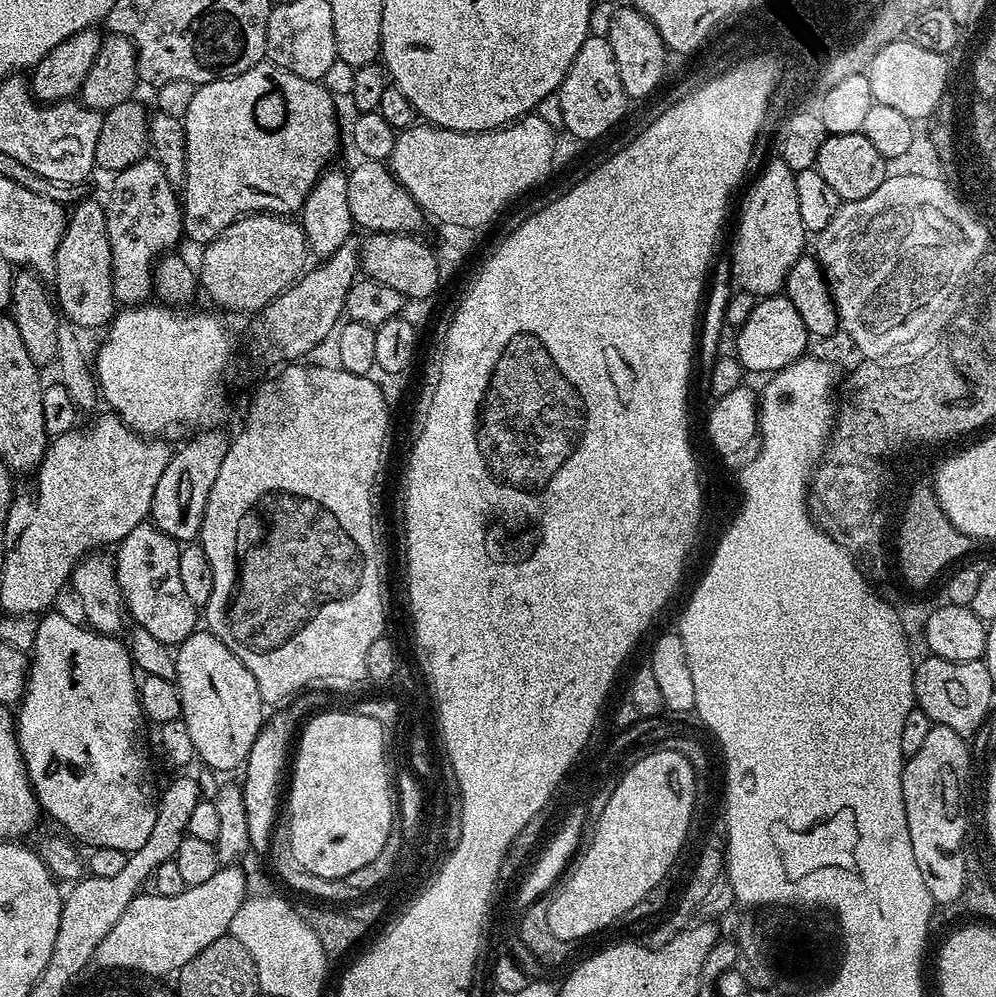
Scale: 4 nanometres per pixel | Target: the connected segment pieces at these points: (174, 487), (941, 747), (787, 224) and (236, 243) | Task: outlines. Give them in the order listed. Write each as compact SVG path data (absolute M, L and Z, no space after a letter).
M200 430L193 435L196 436L193 440L185 439L185 444L173 451L166 470L162 470L162 478L158 478L150 520L158 530L170 534L177 542L192 542L200 535L210 489L218 479L218 469L230 443L227 435L224 437L216 431L220 430Z
M938 724L926 734L918 754L904 761L902 798L910 830L910 846L914 846L914 862L918 862L922 882L926 882L926 890L930 890L937 905L952 904L965 895L965 825L958 808L966 802L964 783L968 780L968 744L965 737Z
M773 158L749 186L740 204L736 241L730 251L731 279L743 291L757 298L777 295L787 285L794 262L805 255L804 239L806 233L802 226L802 213L798 210L796 173L786 166L784 160Z
M267 212L245 214L230 226L226 226L222 234L203 245L201 252L204 253L200 256L200 268L198 264L198 284L202 292L217 304L217 309L229 308L232 312L259 313L276 296L282 295L299 280L305 271L304 259L309 259L310 249L303 227L294 221L295 219L273 216Z

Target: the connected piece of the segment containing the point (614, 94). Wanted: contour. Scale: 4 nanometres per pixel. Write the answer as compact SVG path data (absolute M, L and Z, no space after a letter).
M590 34L586 42L582 42L582 50L578 50L566 78L560 84L559 96L564 132L569 136L577 136L581 142L606 135L623 118L624 107L630 104L630 98L622 88L618 62L614 62L614 50L610 50L607 35Z

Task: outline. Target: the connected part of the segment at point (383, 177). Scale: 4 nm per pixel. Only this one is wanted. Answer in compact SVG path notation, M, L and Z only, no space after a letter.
M361 159L349 171L347 182L347 202L353 223L366 232L399 232L408 234L417 231L416 228L424 219L424 214L417 206L411 194L399 183L391 169L379 160Z

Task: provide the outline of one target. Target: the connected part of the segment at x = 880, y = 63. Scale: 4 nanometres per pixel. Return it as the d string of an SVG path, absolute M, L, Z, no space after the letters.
M901 38L882 46L878 54L866 69L870 82L870 94L875 103L882 106L891 106L906 118L913 120L928 120L944 91L948 90L950 75L945 57L934 54L934 50L925 50L922 46L914 46L914 42Z

